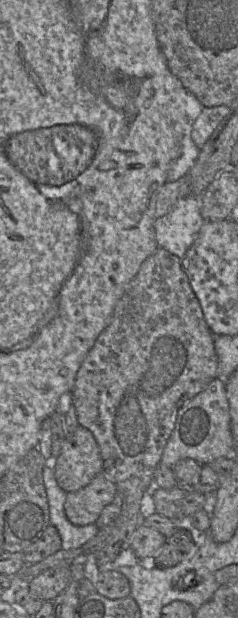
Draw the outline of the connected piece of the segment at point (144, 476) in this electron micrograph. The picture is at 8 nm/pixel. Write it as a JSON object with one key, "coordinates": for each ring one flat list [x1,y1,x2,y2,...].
{"coordinates":[[158,247,142,262,138,272,129,283,120,300,117,302,110,323,99,334,94,345,85,356,77,372,74,387,72,389,72,403,76,410,79,425,92,432,100,448,103,460,103,472,116,485,117,494,122,501,120,514,114,523,109,527,100,530,100,533,106,533,106,539,104,540,102,547,94,553,100,571,102,571,103,567,106,567,113,562,125,547,129,547,128,539,133,532,143,524,144,517,141,514,141,500,145,491,151,491,152,486,154,485,154,473,160,464,164,448,173,433,178,410,186,402,202,392,212,380,217,378,217,370,218,358,214,347,214,336,207,326,200,303,193,292,188,276,182,267,181,259,164,248]]}

